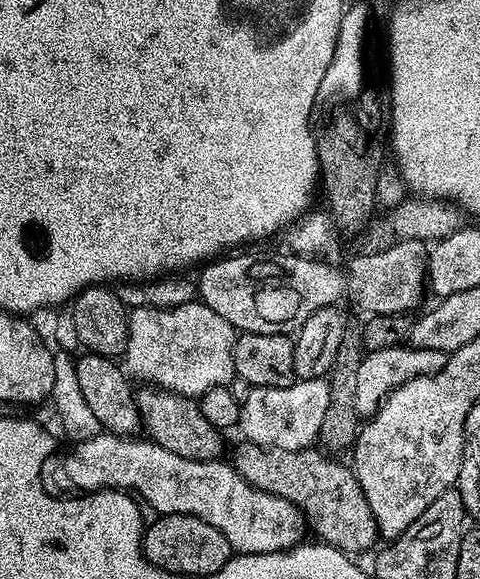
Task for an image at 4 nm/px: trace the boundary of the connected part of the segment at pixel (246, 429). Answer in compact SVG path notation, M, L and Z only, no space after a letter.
M324 378L302 379L289 387L254 387L246 392L241 399L239 431L248 442L292 451L318 442L329 403L329 385Z

